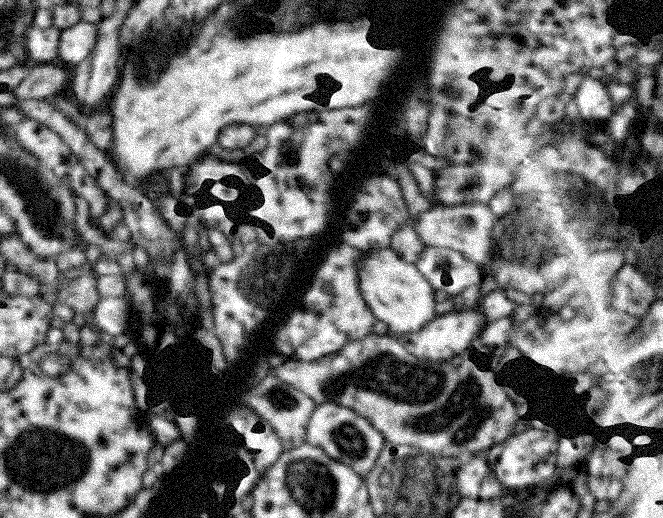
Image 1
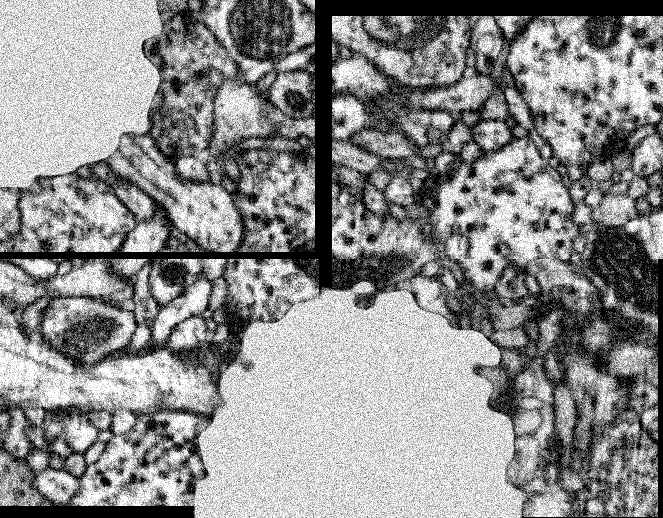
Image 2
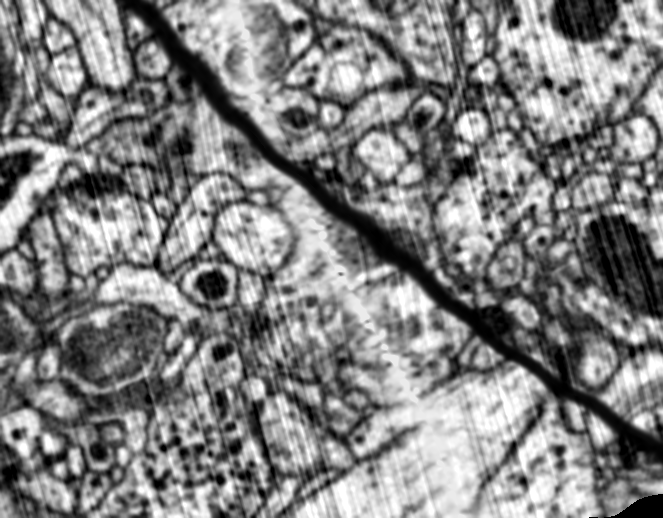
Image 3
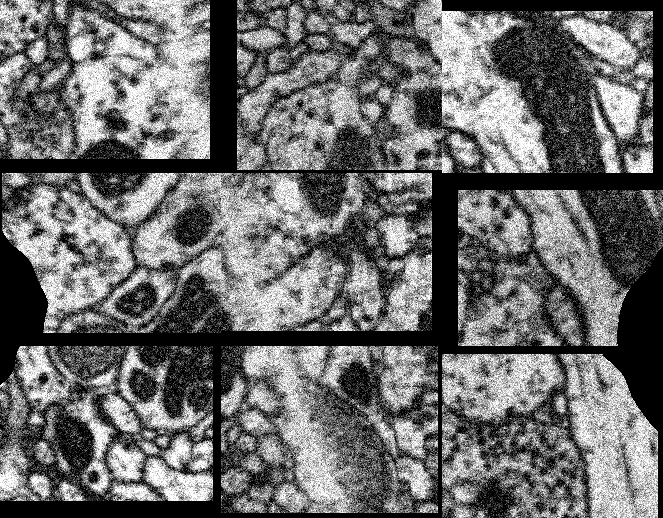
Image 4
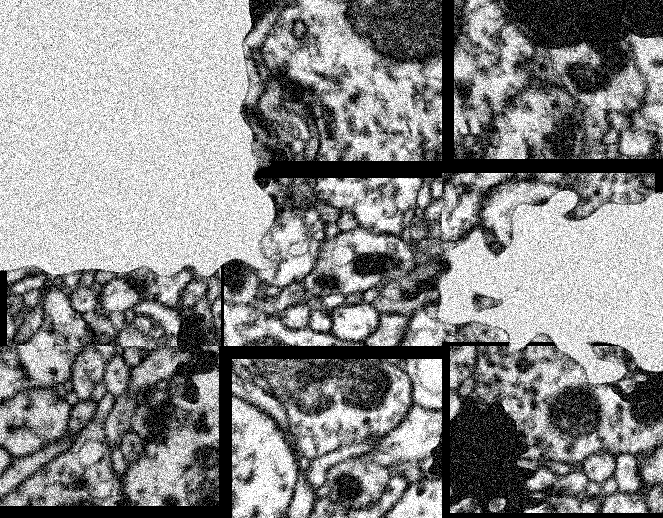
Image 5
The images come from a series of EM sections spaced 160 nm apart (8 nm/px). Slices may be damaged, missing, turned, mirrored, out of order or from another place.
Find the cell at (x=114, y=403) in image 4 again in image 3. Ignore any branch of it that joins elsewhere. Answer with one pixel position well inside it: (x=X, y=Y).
(x=154, y=58)

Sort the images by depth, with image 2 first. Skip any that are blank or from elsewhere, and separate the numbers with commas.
2, 3, 1, 4, 5

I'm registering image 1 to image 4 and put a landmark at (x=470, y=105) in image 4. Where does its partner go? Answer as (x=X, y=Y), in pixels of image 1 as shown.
(x=193, y=130)

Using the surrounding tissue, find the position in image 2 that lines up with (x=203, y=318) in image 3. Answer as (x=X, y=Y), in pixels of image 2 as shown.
(x=177, y=305)

